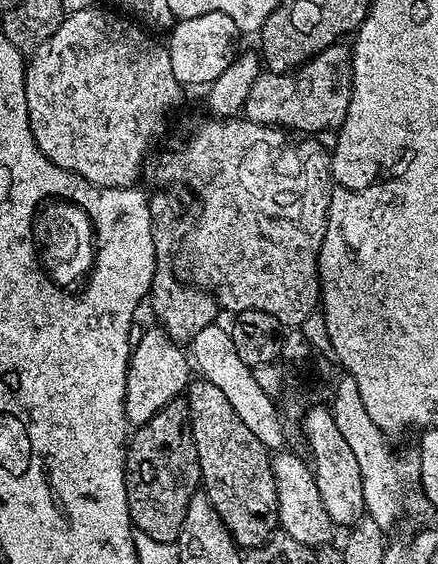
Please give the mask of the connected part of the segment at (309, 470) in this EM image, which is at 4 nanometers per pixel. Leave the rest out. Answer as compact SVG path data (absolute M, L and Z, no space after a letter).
M290 449L277 450L271 458L274 489L278 493L276 517L279 530L294 537L294 541L302 541L302 545L323 547L331 544L334 526L325 506L322 505L313 468L307 462L304 464Z

